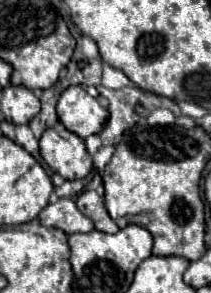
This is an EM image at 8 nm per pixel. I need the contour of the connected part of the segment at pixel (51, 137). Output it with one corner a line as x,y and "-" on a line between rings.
47,129
39,139
39,149
43,161
63,179
83,179
93,169
85,141
67,129

